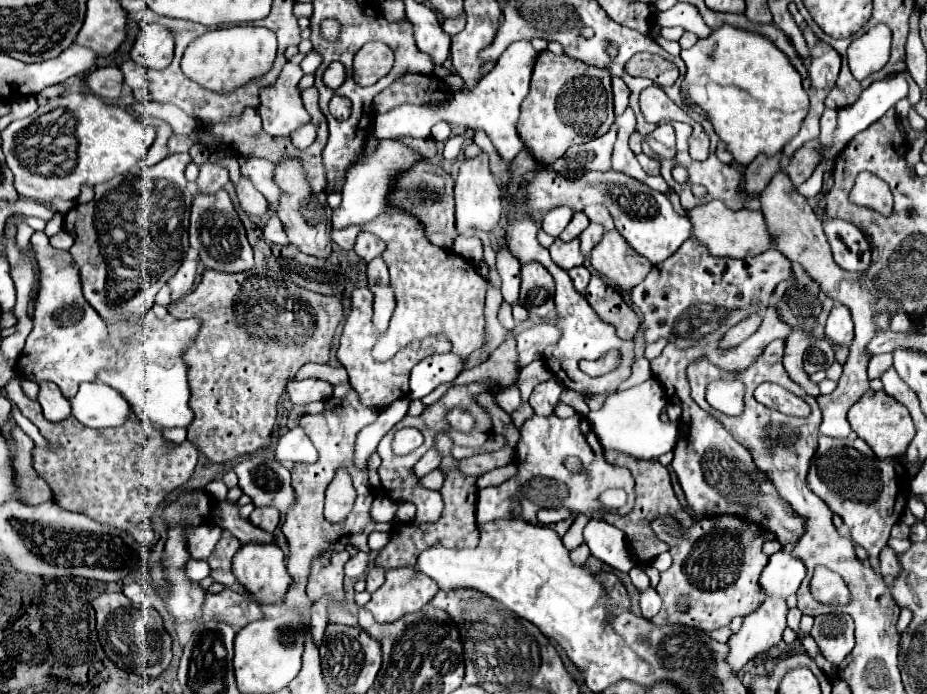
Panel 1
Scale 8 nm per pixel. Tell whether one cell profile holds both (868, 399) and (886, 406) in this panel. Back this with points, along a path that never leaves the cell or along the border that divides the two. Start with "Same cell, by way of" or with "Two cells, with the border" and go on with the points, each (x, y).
Same cell, by way of (876, 408)

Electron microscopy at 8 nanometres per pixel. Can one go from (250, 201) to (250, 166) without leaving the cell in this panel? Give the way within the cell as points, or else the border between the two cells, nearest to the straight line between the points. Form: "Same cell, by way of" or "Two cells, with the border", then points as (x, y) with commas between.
Two cells, with the border (242, 176), (252, 181), (254, 187), (258, 191), (260, 191), (262, 195), (264, 195), (268, 203)

